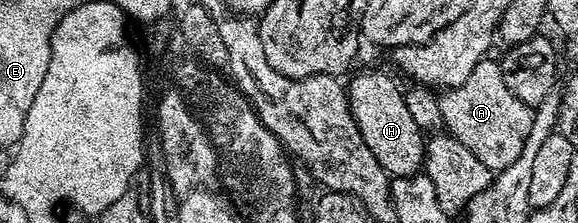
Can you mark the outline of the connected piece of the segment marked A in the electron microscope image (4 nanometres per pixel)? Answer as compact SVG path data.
M485 59L470 71L470 79L453 89L443 90L439 94L442 107L444 129L462 147L467 147L481 163L493 171L510 167L518 155L522 155L522 147L526 147L526 135L530 135L533 106L522 103L510 87L506 87L506 79L502 79L499 60Z

